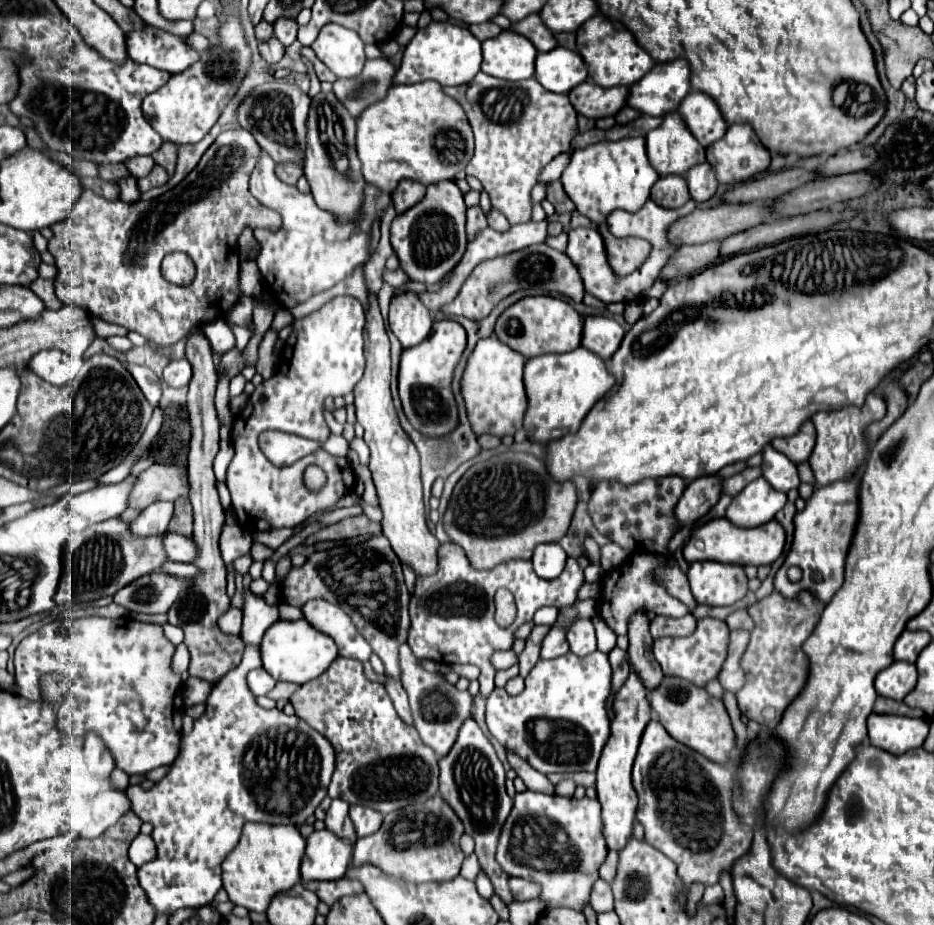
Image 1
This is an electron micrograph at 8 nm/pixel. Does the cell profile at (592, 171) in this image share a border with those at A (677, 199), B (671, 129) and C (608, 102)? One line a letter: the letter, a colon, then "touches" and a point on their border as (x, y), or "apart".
A: touches (652, 187)
B: touches (649, 161)
C: apart

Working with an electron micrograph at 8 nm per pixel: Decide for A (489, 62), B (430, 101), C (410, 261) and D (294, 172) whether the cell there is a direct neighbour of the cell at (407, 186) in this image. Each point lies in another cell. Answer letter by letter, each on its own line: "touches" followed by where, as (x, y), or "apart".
A: apart
B: touches (409, 179)
C: touches (416, 203)
D: apart

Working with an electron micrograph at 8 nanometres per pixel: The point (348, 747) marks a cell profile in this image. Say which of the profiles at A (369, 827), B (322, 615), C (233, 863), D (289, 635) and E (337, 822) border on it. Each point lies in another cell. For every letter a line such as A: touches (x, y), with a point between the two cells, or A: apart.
A: touches (368, 807)
B: touches (351, 657)
C: apart
D: touches (321, 674)
E: touches (341, 799)

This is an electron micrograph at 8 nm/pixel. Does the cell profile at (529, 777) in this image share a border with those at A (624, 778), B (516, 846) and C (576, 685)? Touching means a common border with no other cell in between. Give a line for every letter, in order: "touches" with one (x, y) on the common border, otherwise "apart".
A: apart
B: touches (540, 791)
C: touches (528, 763)

